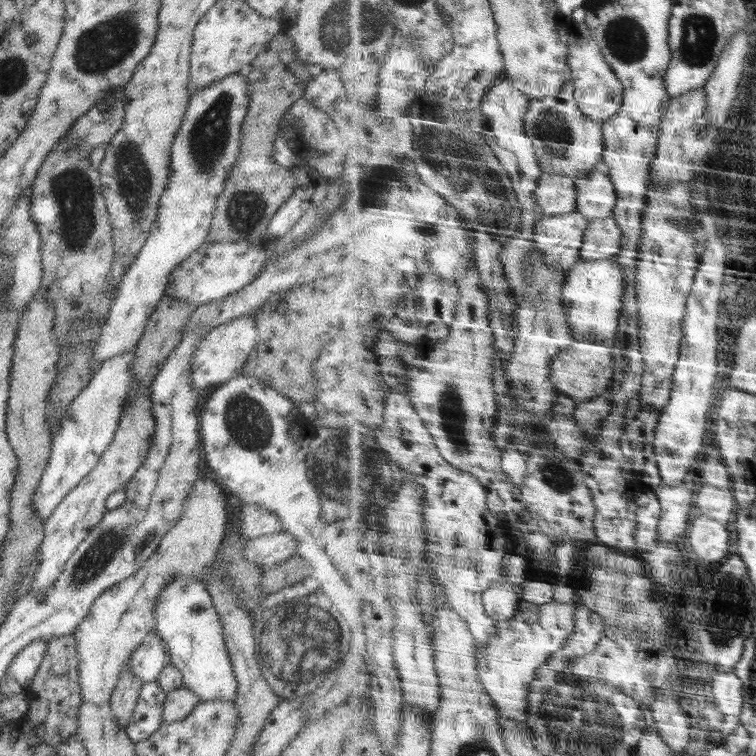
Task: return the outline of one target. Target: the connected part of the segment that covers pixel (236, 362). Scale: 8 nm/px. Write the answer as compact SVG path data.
M254 313L240 315L240 317L218 325L204 334L204 340L200 340L198 350L196 350L194 358L192 358L192 385L198 391L212 388L212 386L218 387L241 374L247 357L257 343L256 334L258 329L256 329L256 323L254 323L256 322Z

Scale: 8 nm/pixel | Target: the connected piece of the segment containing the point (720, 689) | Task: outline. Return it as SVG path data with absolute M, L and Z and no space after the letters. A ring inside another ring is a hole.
M722 672L718 674L714 682L714 694L718 700L718 706L728 716L741 716L744 710L744 684L738 674Z

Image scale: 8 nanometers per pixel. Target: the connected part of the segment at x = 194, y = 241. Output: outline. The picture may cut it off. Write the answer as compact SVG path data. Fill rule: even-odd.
M245 71L234 73L191 95L170 148L171 180L160 196L159 213L146 242L142 244L136 260L122 275L114 302L96 340L92 356L94 370L106 359L135 350L149 317L164 296L172 270L204 244L217 199L240 155L242 125L250 102L246 82Z

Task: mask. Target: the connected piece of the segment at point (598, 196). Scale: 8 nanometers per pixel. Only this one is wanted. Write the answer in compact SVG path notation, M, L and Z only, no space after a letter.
M594 170L584 178L576 179L578 187L578 211L590 220L615 216L620 200L618 189L610 174Z

